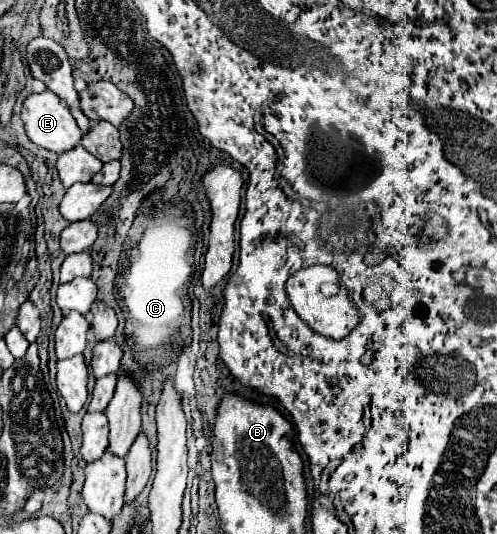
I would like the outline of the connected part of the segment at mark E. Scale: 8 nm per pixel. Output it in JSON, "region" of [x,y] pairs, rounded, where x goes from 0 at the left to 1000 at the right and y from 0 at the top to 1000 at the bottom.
{"region":[[[105,170],[60,178],[44,200],[44,227],[52,253],[72,272],[109,287],[129,287],[165,260],[165,245],[141,204]]]}

